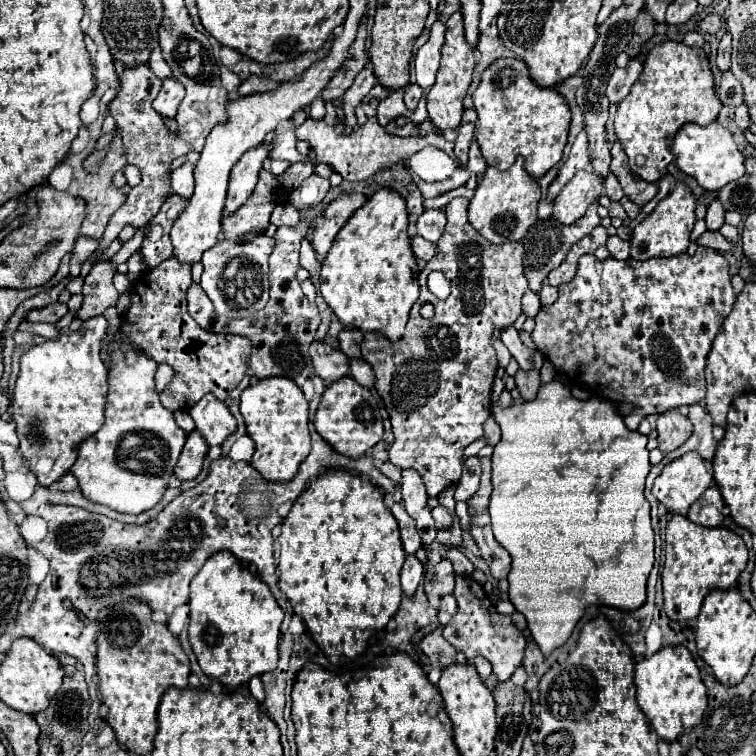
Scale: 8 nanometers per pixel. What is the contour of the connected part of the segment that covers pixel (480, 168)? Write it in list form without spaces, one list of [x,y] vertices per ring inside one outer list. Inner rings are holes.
[[[476,141],[470,143],[468,165],[466,165],[466,167],[468,167],[472,173],[476,173],[476,175],[484,175],[484,171],[486,171],[486,161],[484,161],[484,157],[480,155],[480,147],[478,147]]]

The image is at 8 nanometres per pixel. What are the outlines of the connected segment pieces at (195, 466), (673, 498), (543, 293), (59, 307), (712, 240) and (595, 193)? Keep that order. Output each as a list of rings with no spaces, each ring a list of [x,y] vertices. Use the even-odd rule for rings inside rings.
[[[198,431],[188,433],[188,439],[186,439],[186,445],[184,445],[184,449],[182,449],[182,455],[180,455],[178,463],[176,463],[174,475],[176,475],[180,481],[196,479],[198,473],[202,471],[202,463],[204,463],[206,453],[208,453],[208,443],[206,443],[206,439],[204,439]]]
[[[686,453],[664,467],[652,493],[670,511],[686,515],[688,507],[712,485],[712,471],[696,453]]]
[[[548,281],[542,285],[542,289],[540,289],[540,301],[542,301],[542,305],[552,305],[556,299],[558,299],[558,289],[556,287],[552,287]]]
[[[54,303],[44,309],[34,309],[28,313],[30,323],[58,323],[68,313],[66,303]]]
[[[706,231],[696,243],[698,243],[698,245],[706,245],[706,247],[716,249],[716,251],[728,251],[728,249],[734,247],[720,231]]]
[[[580,171],[576,173],[562,193],[554,199],[554,213],[552,217],[558,219],[562,225],[572,225],[576,219],[580,219],[586,209],[602,195],[604,183],[596,173]]]

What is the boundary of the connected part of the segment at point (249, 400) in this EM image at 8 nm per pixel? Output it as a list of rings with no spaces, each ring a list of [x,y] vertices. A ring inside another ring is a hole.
[[[262,379],[242,391],[240,413],[246,421],[248,435],[256,443],[256,451],[250,461],[254,469],[268,481],[292,481],[298,473],[300,463],[310,453],[308,401],[304,399],[302,389],[292,383],[292,379]]]

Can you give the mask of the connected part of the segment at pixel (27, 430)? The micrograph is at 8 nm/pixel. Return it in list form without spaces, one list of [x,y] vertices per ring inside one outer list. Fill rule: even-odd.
[[[104,315],[82,323],[76,333],[30,347],[20,359],[20,373],[14,387],[12,417],[20,439],[20,453],[30,463],[42,487],[50,487],[70,471],[78,457],[78,447],[104,423],[104,399],[108,371],[100,363],[100,343],[110,325]]]

